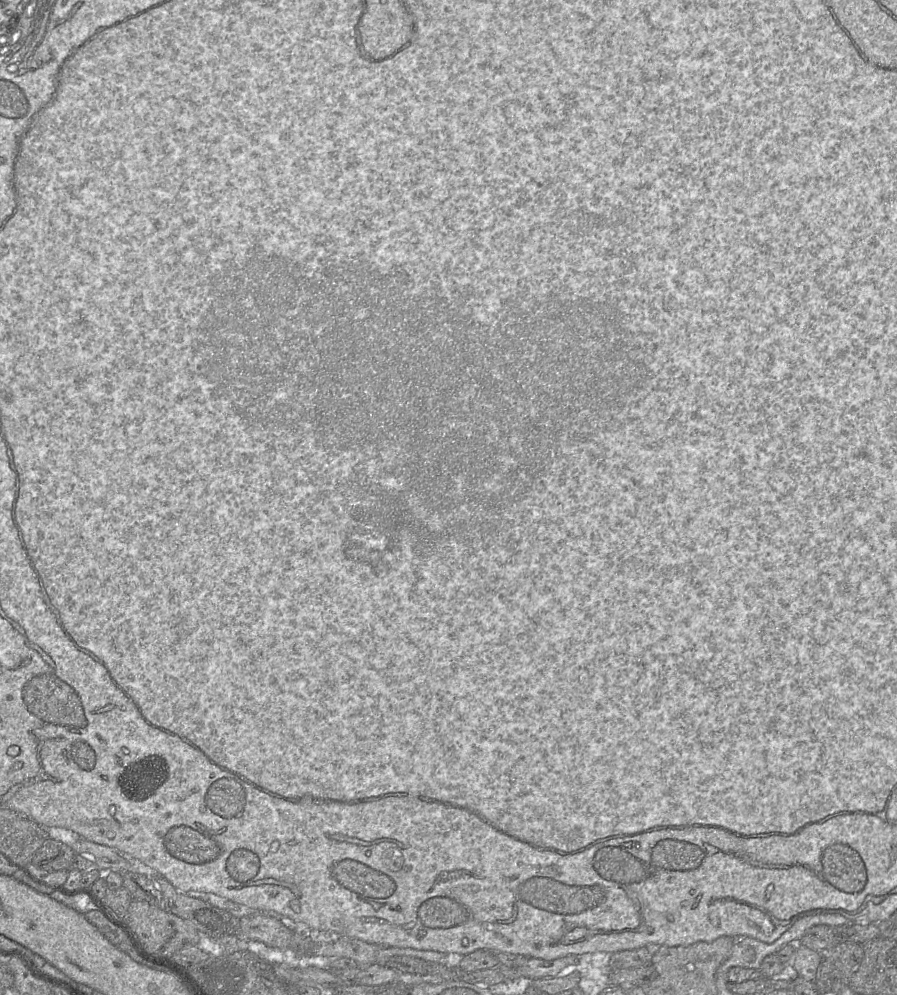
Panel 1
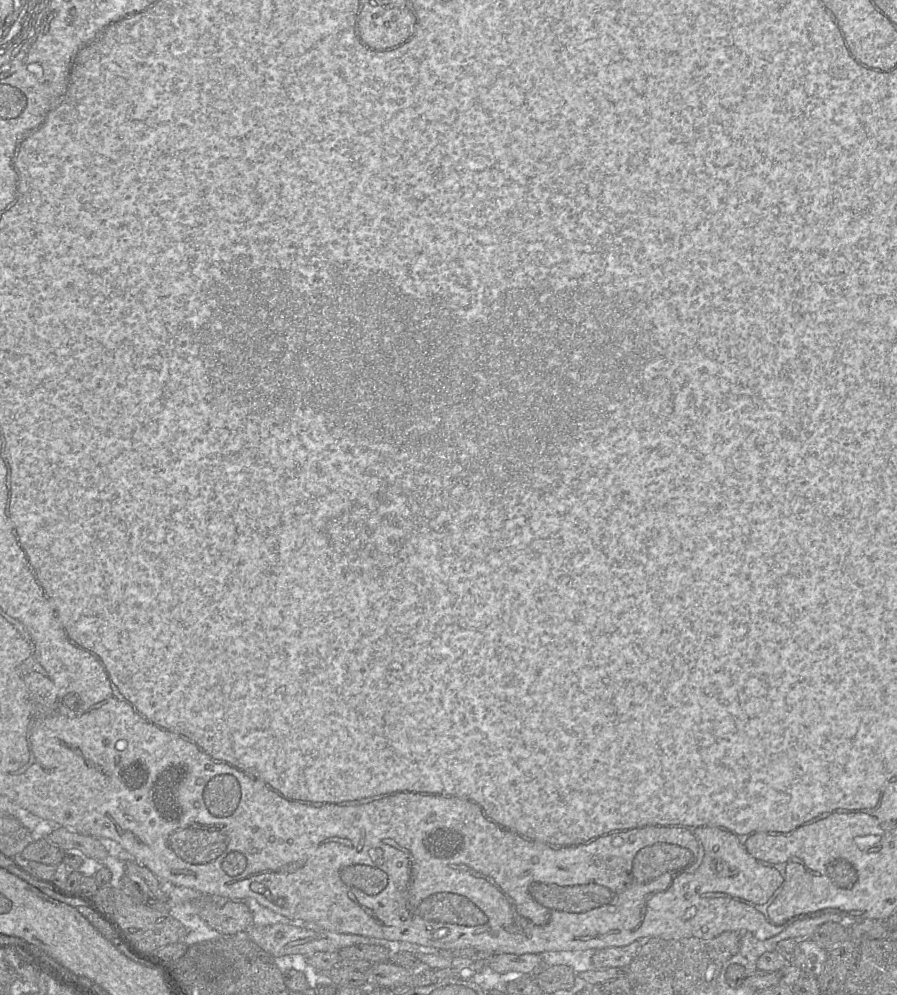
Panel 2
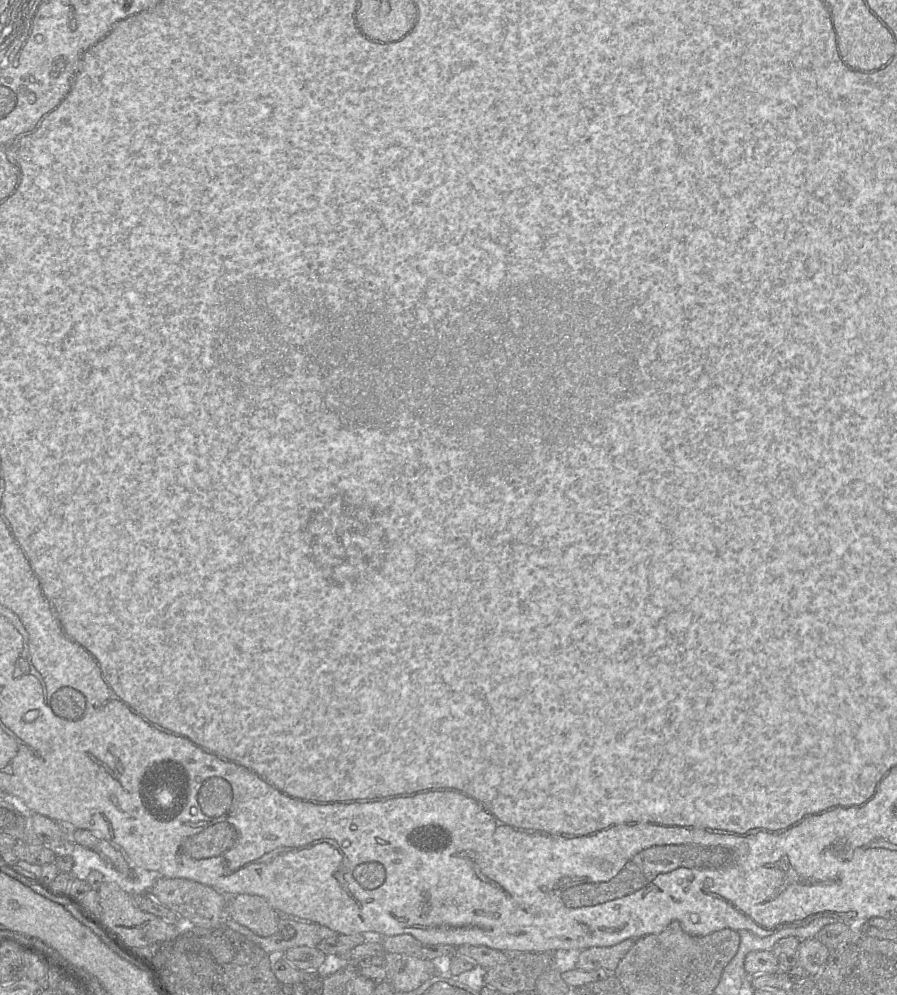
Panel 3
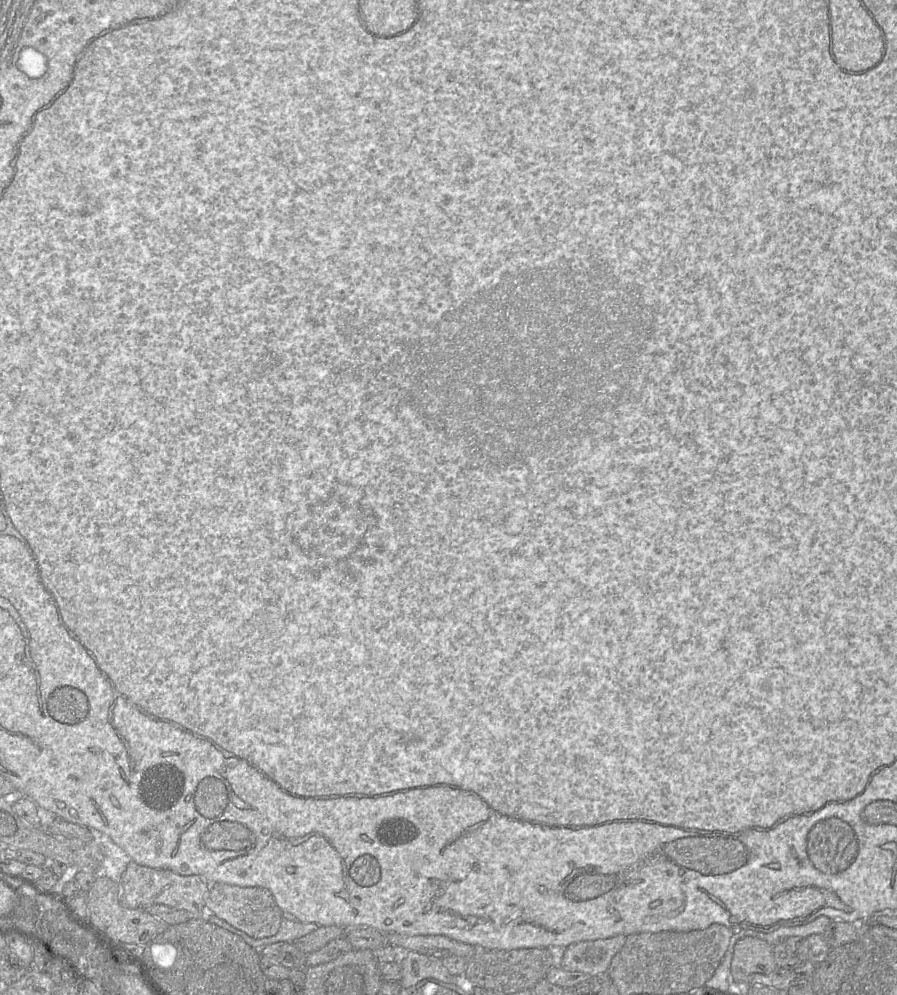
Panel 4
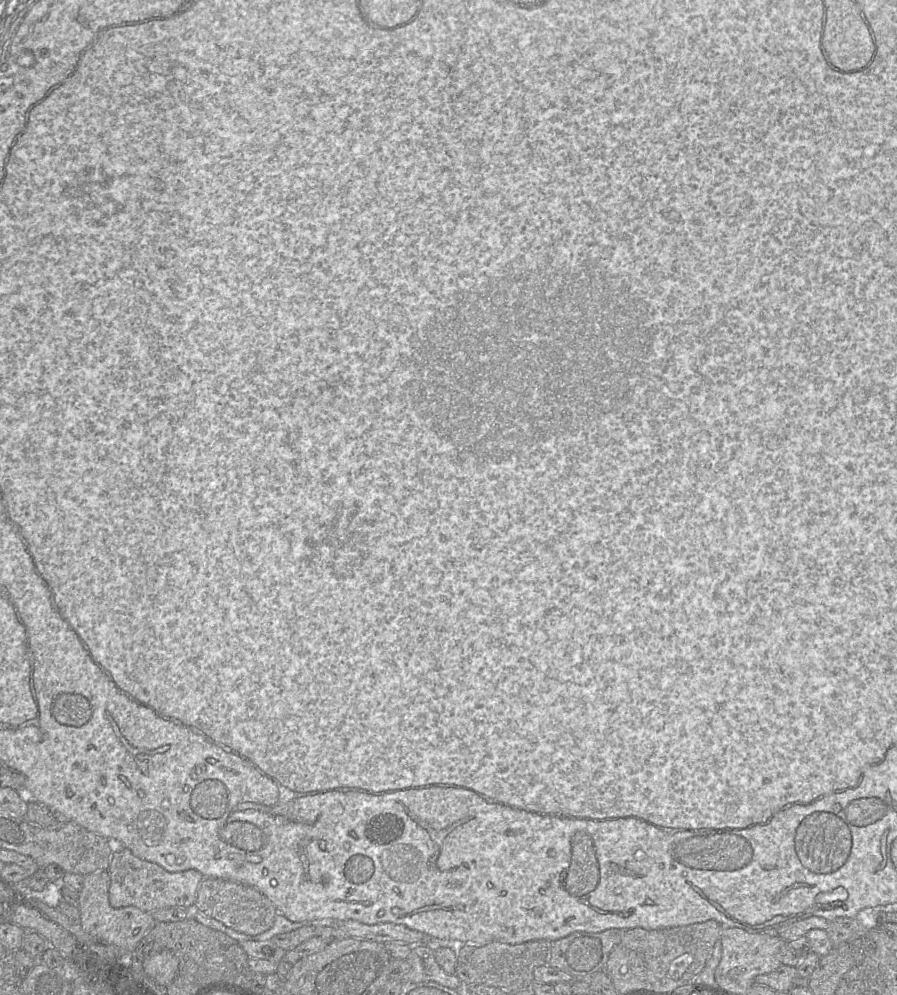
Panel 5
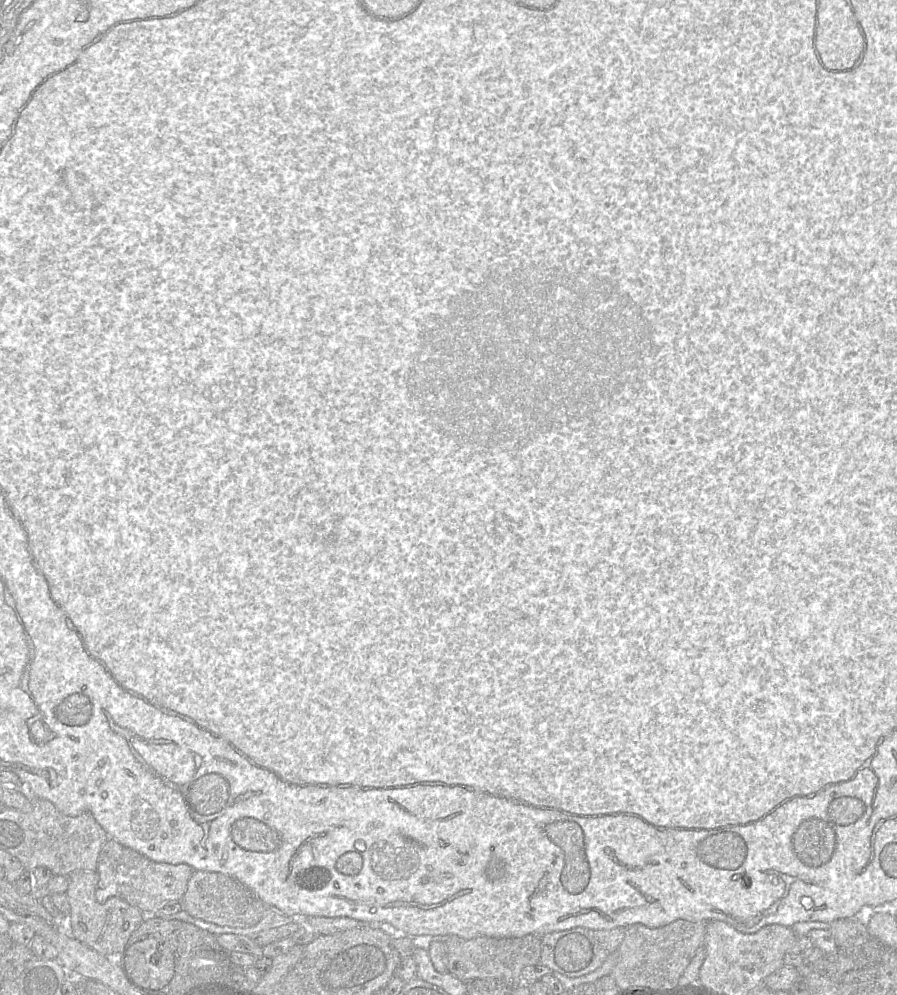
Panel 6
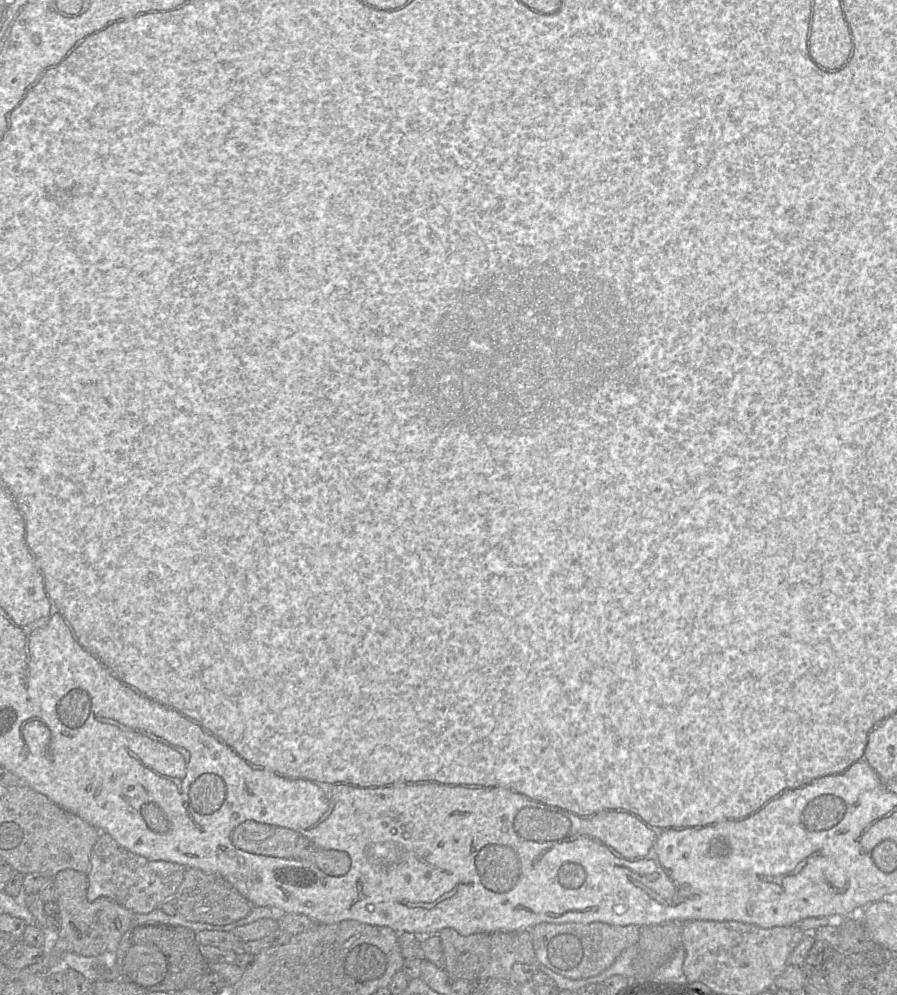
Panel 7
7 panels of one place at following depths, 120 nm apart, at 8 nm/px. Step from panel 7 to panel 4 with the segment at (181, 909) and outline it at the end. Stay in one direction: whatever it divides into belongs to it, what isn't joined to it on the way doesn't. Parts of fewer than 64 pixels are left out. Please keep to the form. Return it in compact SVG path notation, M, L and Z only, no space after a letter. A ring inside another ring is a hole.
M210 883L206 912L213 913L247 935L262 939L274 936L283 919L283 911L272 893L262 887L241 887L226 883Z

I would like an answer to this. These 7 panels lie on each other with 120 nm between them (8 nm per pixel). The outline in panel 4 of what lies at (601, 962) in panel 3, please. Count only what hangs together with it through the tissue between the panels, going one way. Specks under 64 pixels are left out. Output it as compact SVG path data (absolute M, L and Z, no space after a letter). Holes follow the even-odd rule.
M625 935L606 939L576 942L565 948L560 967L570 972L582 972L590 977L607 973L612 958L626 941Z

